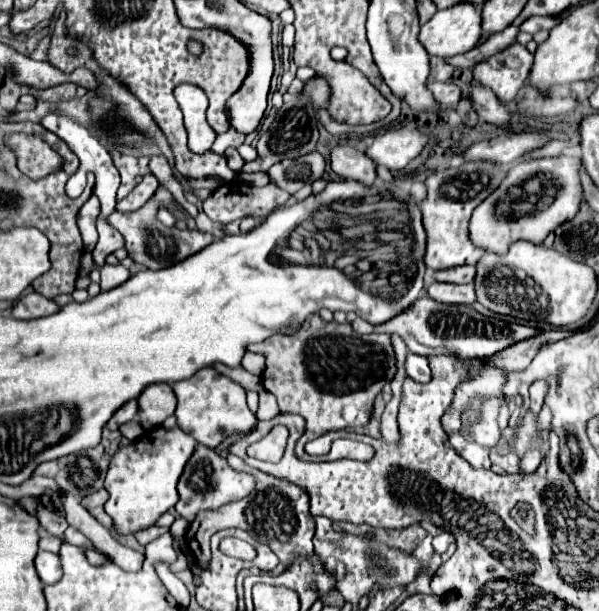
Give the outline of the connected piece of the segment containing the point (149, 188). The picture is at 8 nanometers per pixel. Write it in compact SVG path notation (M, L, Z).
M146 174L142 182L128 194L126 202L118 202L118 210L138 210L158 188L158 180L154 174Z

